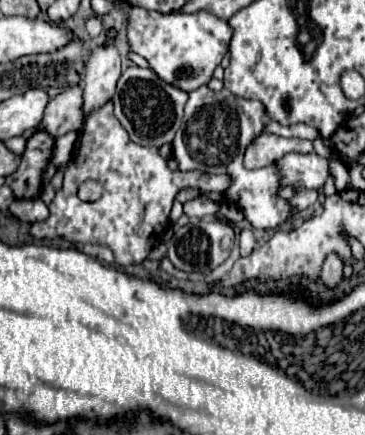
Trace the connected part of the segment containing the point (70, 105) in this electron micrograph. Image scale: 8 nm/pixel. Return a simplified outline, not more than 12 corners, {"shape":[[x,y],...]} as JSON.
{"shape":[[82,88],[50,98],[38,126],[60,138],[82,128]]}

